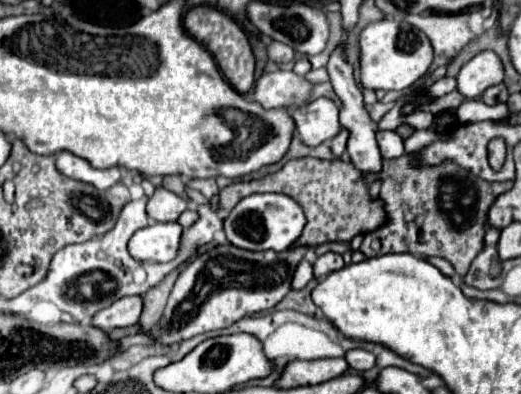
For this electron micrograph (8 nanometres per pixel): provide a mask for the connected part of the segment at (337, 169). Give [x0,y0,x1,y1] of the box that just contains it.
[219,159,385,247]

